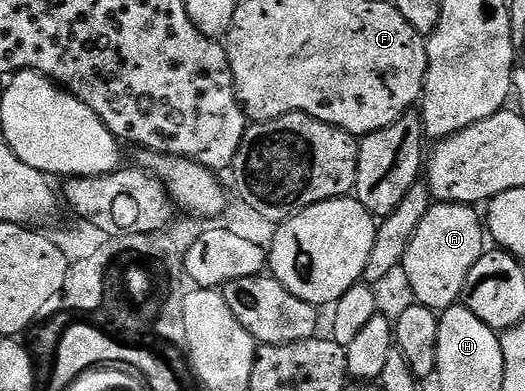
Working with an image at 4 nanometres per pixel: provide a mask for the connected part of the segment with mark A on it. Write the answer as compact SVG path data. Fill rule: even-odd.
M467 203L432 205L422 217L406 249L402 266L410 281L415 302L441 312L461 302L466 276L486 250L486 227L475 206Z

